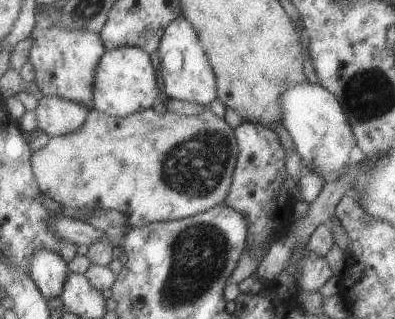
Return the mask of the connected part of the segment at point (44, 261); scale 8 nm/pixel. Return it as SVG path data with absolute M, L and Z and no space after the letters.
M45 248L36 249L27 266L28 276L47 301L61 293L67 271L67 263L59 253Z

